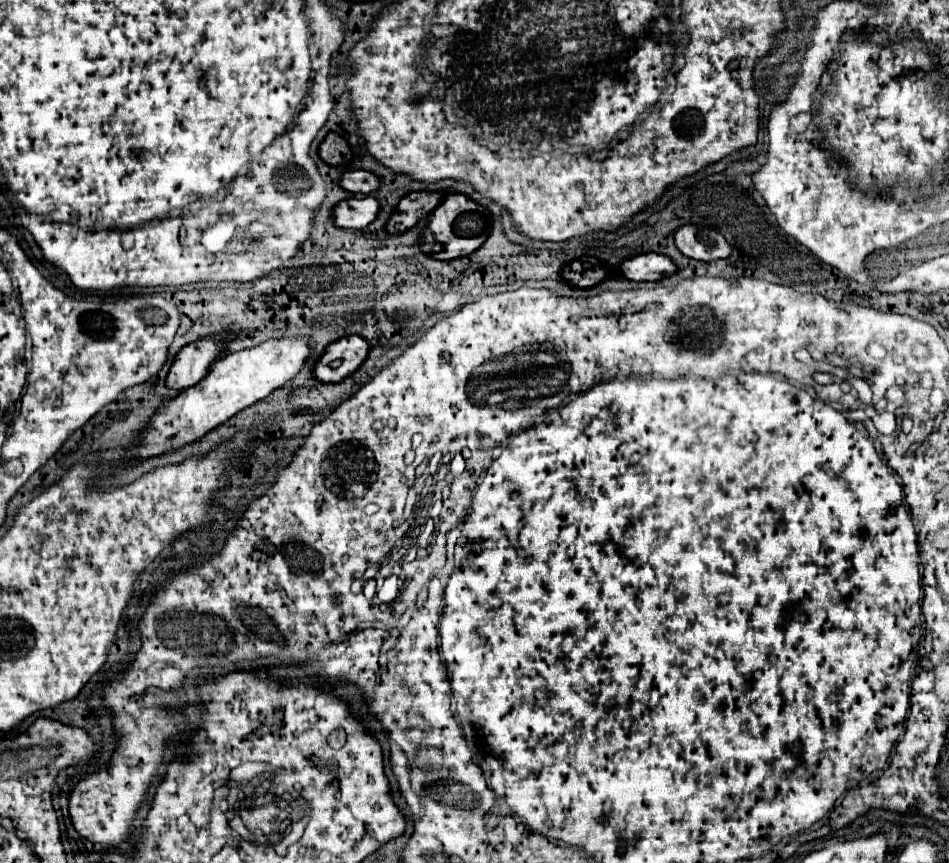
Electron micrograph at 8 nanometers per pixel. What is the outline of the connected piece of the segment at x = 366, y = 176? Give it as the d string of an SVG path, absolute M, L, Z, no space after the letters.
M349 170L341 176L341 188L353 194L373 194L381 188L381 178L371 170Z

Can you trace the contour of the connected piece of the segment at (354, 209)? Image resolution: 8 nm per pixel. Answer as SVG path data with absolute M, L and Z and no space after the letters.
M373 196L343 200L333 210L335 224L349 230L367 228L377 218L377 214L379 214L379 202Z

